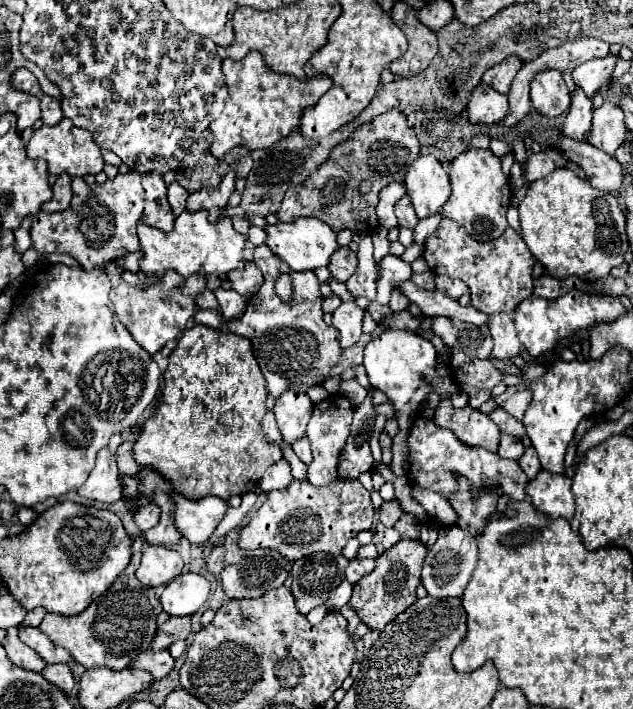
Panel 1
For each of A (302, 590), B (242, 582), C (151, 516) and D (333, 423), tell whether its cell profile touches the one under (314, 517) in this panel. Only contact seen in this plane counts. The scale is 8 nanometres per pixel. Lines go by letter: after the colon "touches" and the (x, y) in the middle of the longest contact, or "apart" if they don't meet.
A: touches (315, 552)
B: touches (272, 550)
C: apart
D: touches (322, 485)

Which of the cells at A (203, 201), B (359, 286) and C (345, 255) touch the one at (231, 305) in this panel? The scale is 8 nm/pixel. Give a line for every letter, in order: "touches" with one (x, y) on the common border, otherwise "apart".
A: apart
B: apart
C: apart

